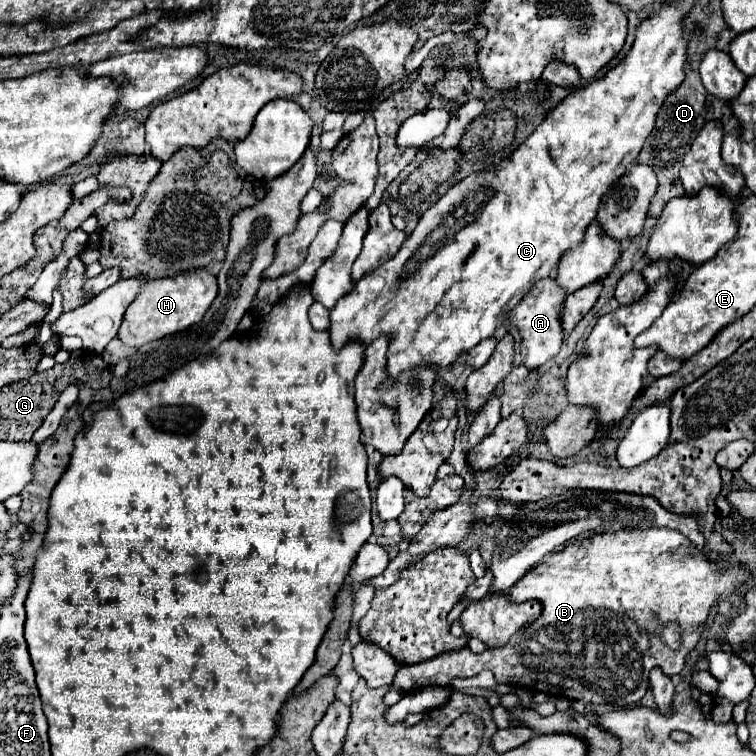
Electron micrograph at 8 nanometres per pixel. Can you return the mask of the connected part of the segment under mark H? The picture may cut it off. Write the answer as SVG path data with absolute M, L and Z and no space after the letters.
M205 267L201 269L191 269L187 273L177 273L173 277L163 277L163 279L153 279L149 281L141 293L133 299L129 309L125 311L119 339L125 345L131 347L141 347L149 341L185 331L187 327L195 325L201 321L213 299L217 297L218 284L215 275L209 273Z

